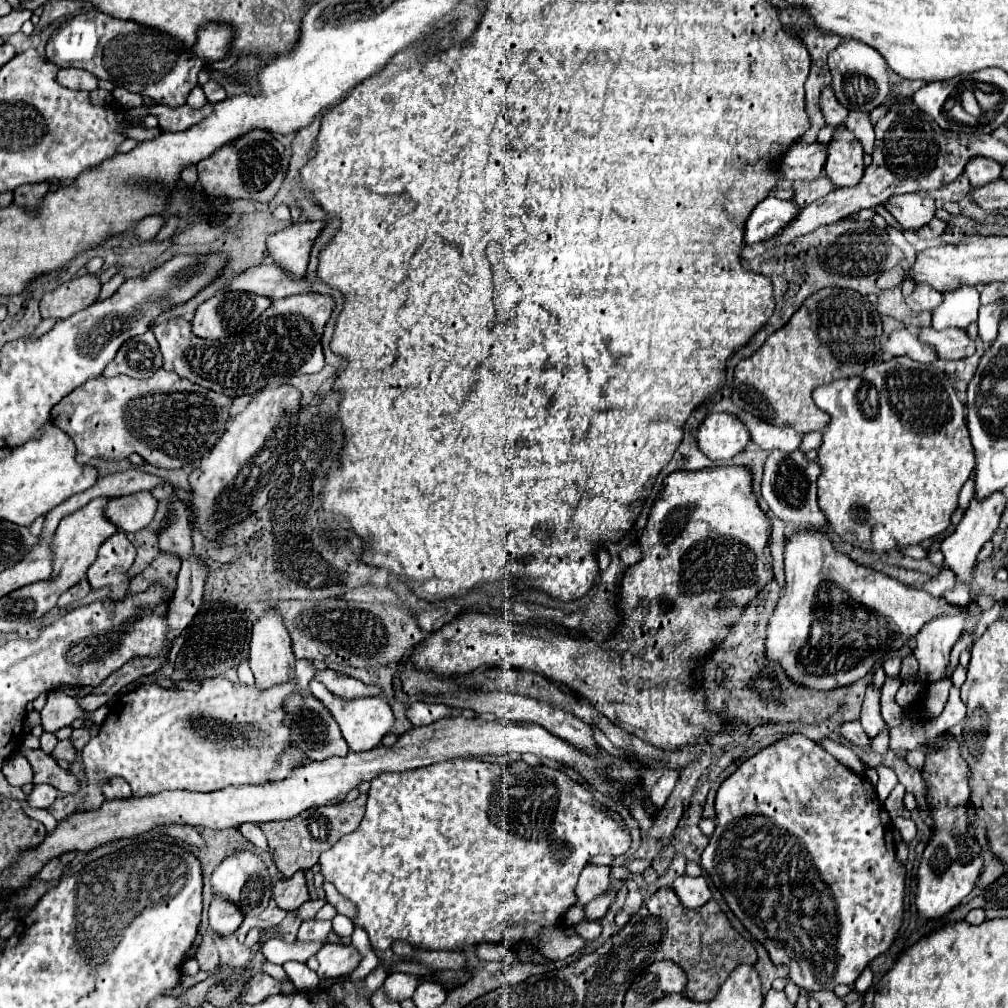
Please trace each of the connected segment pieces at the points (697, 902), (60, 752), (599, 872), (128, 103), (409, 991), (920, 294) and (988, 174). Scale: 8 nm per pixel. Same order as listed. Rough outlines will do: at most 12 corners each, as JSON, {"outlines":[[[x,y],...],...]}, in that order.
{"outlines":[[[680,875],[672,883],[684,907],[700,907],[712,893],[704,877]],[[60,741],[52,753],[54,759],[76,759],[76,749],[70,741]],[[589,863],[576,889],[602,893],[610,883],[606,865]],[[116,87],[112,95],[125,108],[143,104],[141,95]],[[390,973],[384,987],[396,1001],[410,999],[420,985],[418,975]],[[916,287],[906,303],[914,311],[934,311],[942,293]],[[970,159],[966,175],[972,189],[998,181],[1002,165]]]}

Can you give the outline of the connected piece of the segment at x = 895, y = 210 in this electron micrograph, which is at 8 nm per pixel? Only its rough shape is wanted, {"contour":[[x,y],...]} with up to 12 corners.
{"contour":[[896,195],[886,209],[904,231],[918,231],[936,213],[928,195]]}

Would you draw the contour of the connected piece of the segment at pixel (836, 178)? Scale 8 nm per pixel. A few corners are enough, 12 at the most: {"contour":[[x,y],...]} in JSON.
{"contour":[[834,127],[824,171],[838,187],[862,179],[862,145]]}

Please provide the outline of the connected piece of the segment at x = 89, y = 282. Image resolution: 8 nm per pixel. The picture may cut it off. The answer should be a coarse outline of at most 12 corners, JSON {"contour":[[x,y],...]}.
{"contour":[[96,275],[72,279],[44,295],[40,313],[66,319],[96,303]]}

